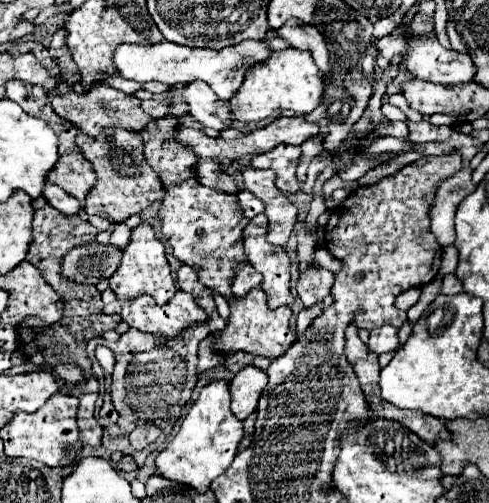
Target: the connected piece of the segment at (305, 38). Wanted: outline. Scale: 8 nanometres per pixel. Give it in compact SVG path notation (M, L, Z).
M291 19L281 29L277 29L277 33L283 39L287 39L291 43L291 47L309 51L313 55L319 71L323 75L329 75L329 51L327 51L327 43L325 43L323 35L317 31L315 25L305 25L305 23L299 23L297 19Z

